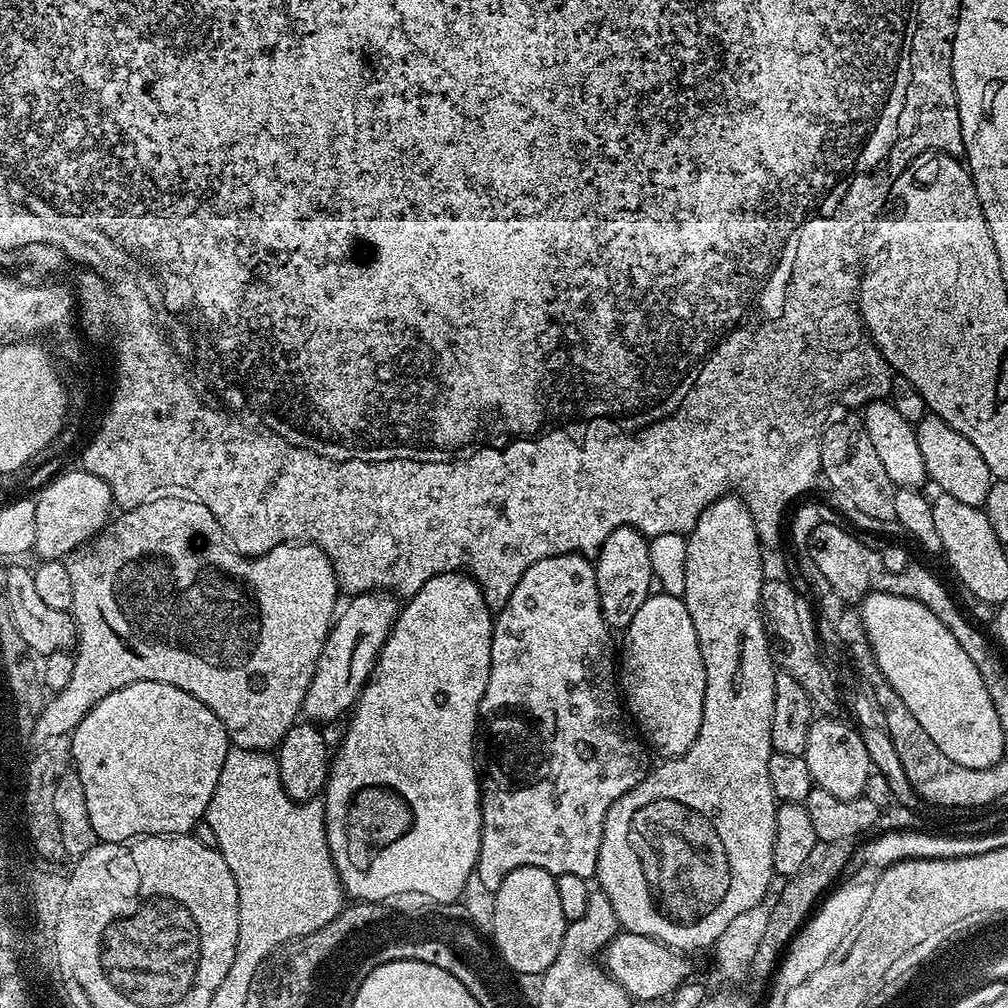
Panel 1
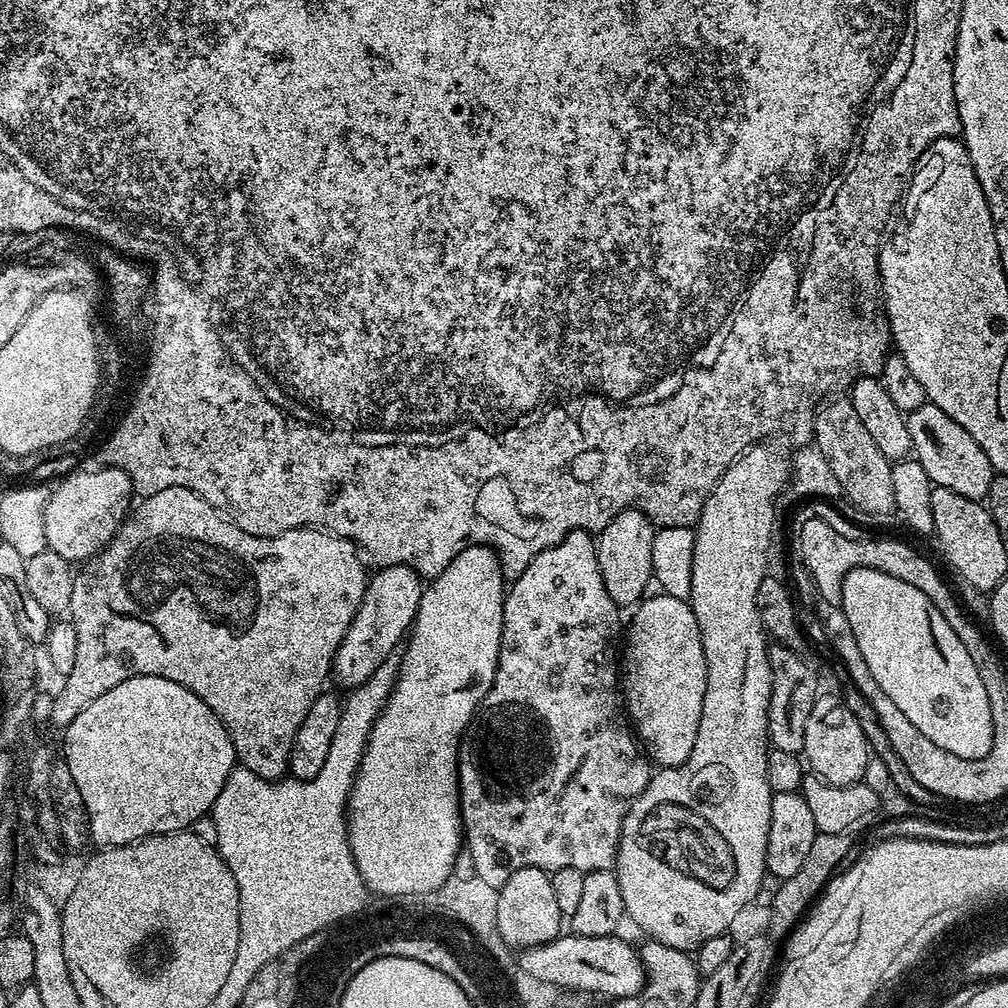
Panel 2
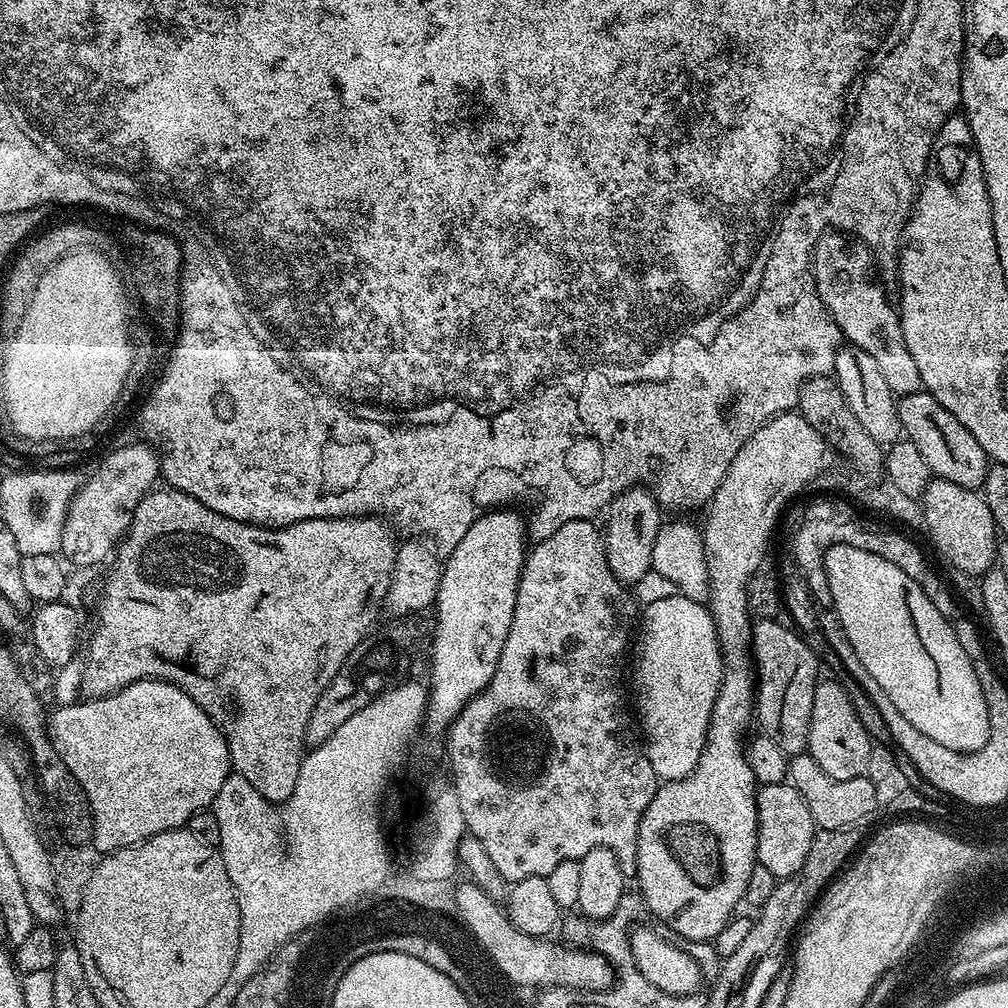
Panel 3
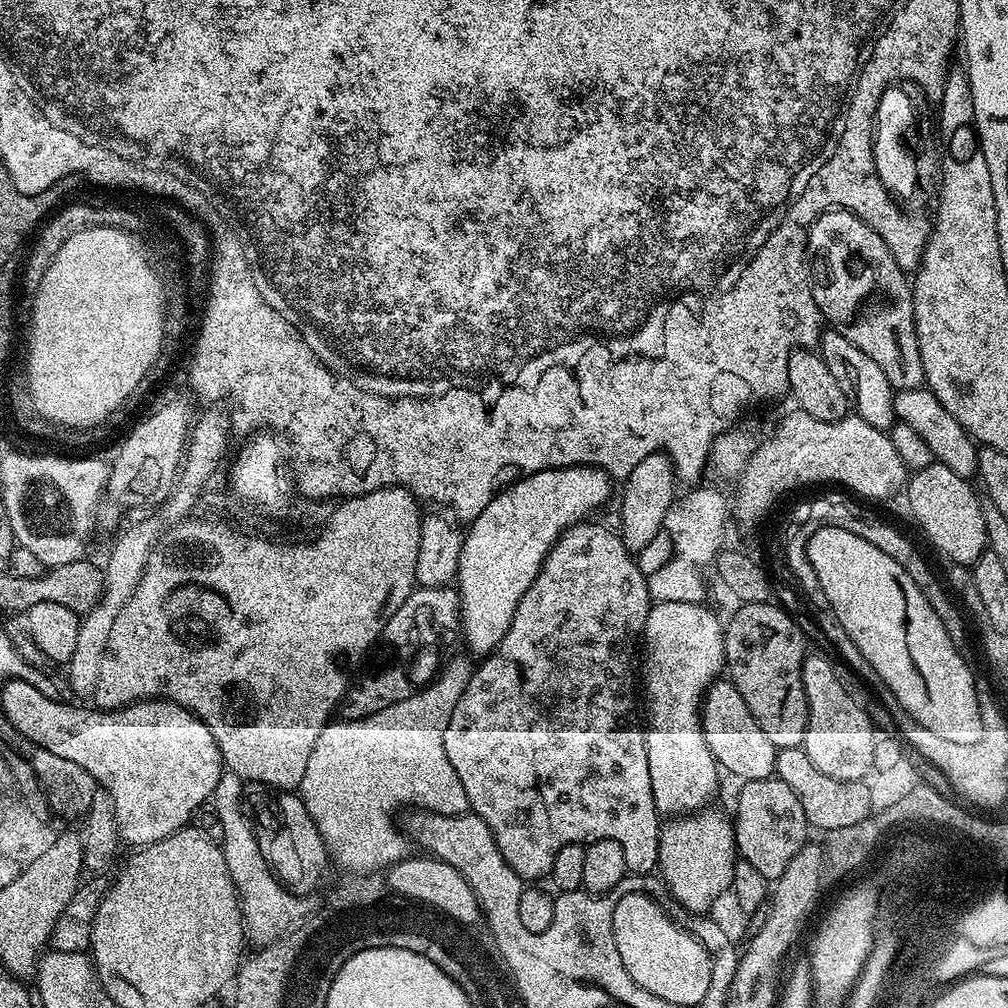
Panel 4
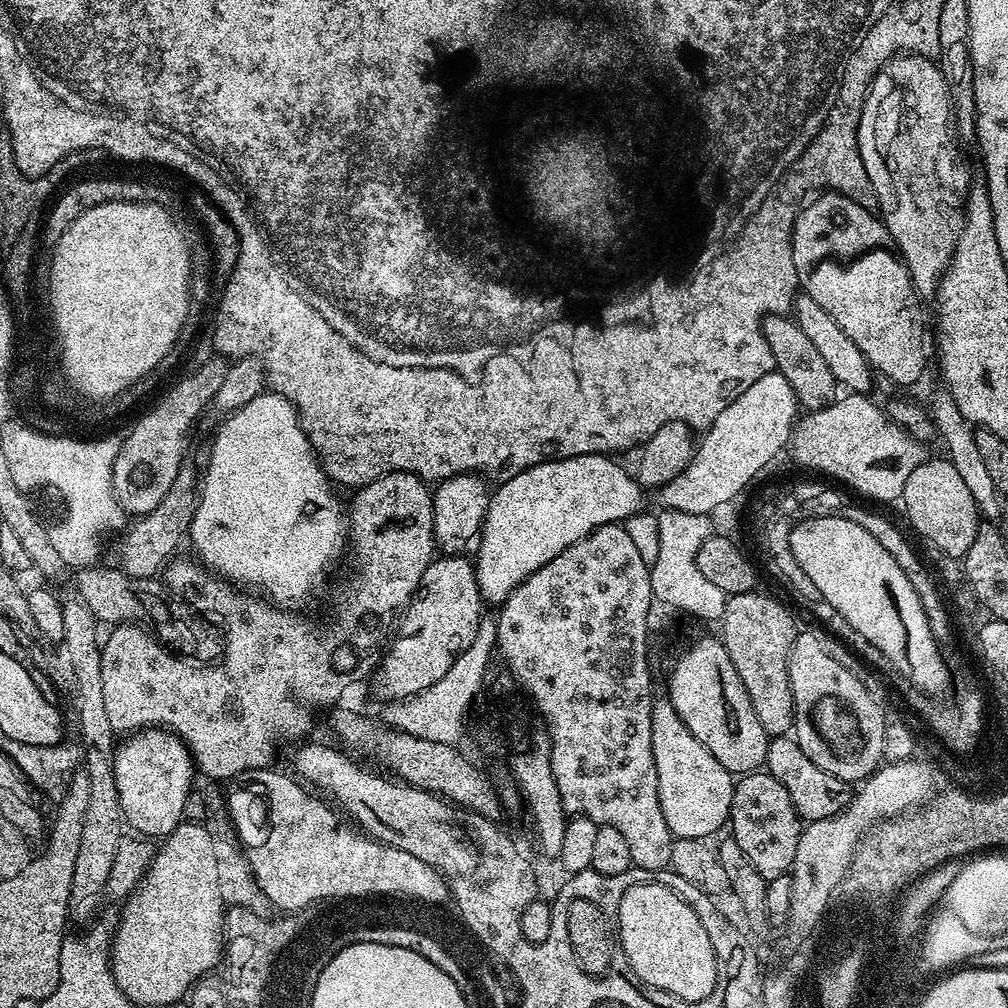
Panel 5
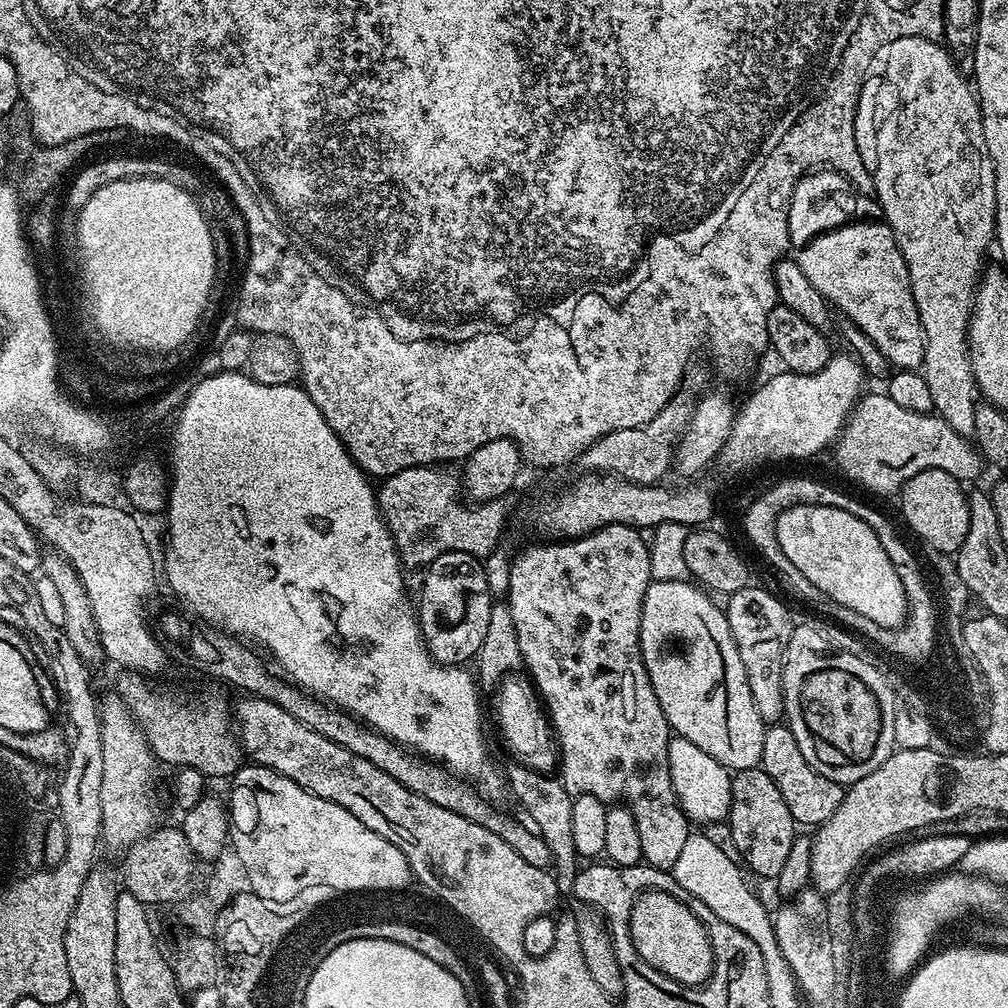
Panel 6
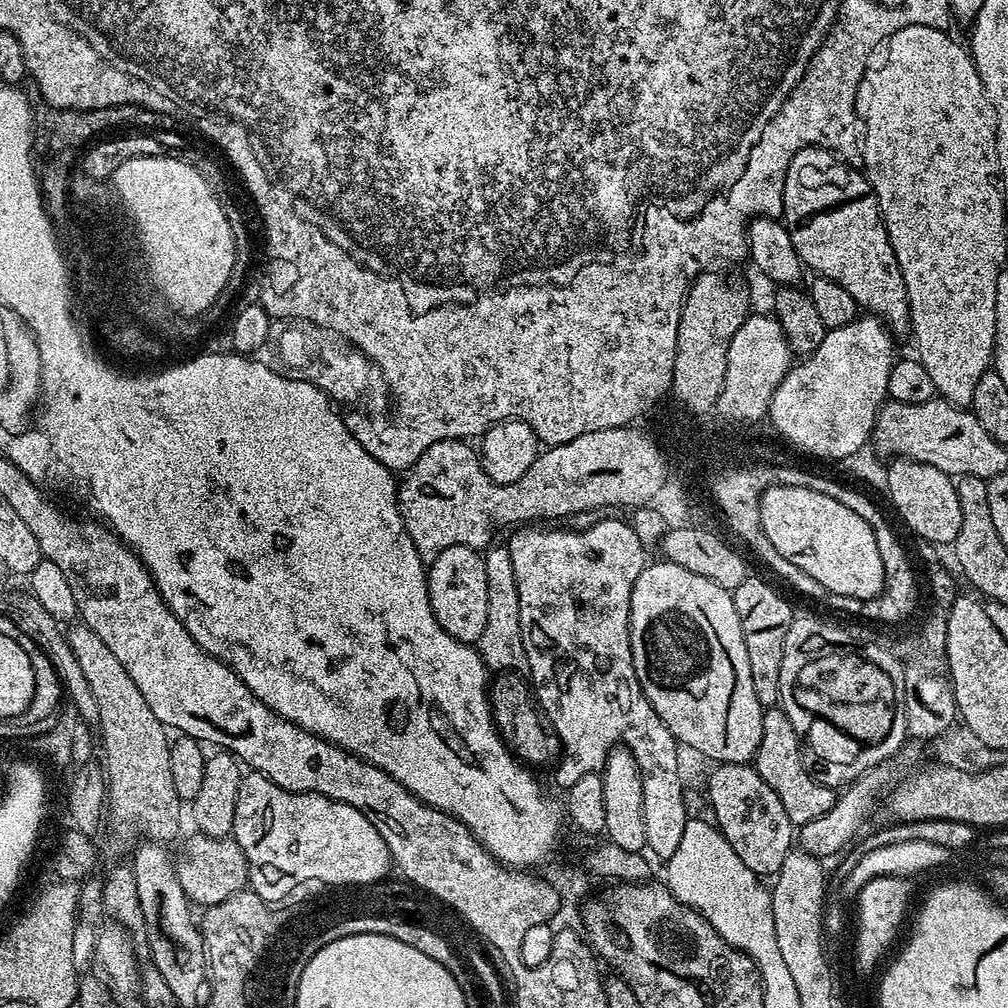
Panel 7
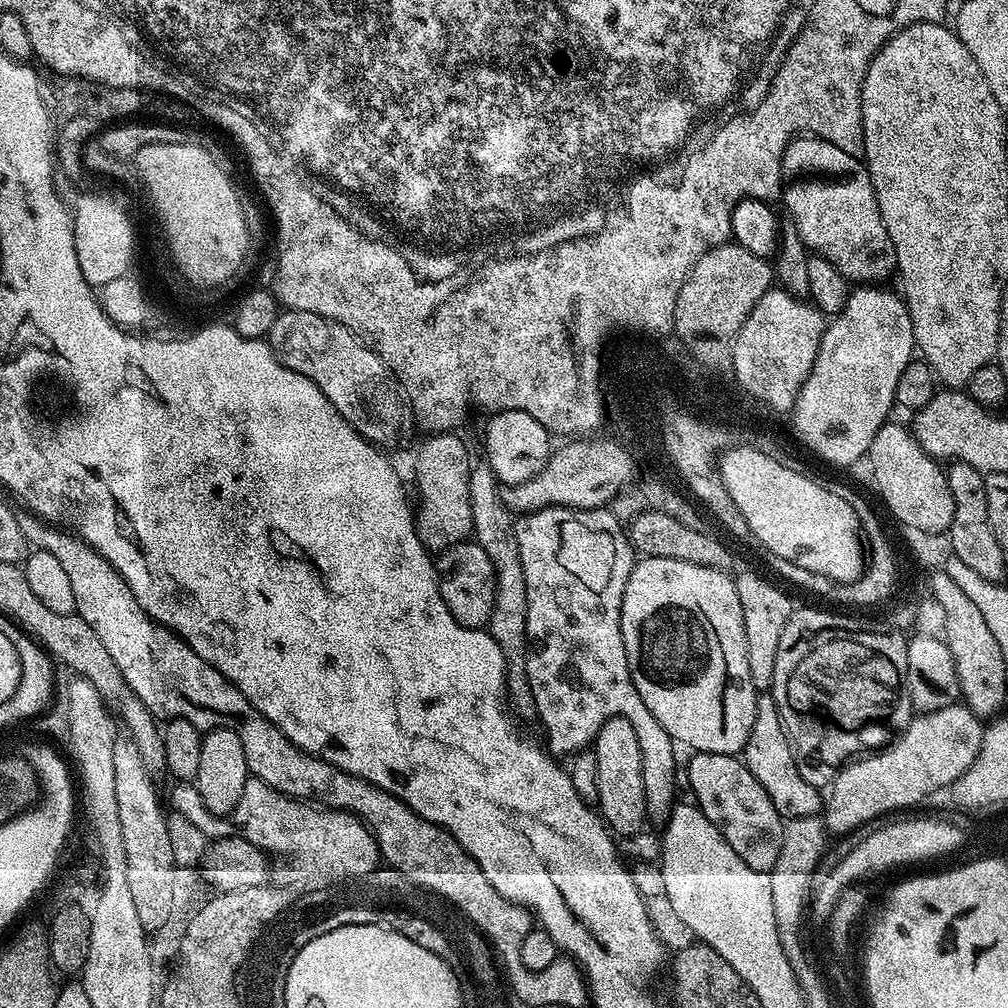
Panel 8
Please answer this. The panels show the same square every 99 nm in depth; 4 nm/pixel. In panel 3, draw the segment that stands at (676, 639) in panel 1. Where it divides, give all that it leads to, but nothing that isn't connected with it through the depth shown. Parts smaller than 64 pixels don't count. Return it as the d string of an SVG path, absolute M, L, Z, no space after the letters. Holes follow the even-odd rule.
M677 594L643 605L638 616L634 648L635 644L636 657L633 660L631 657L630 660L630 688L631 691L632 688L636 691L634 712L638 717L638 728L646 745L648 761L650 766L654 766L661 781L681 780L698 766L698 758L708 737L708 723L712 717L714 702L718 698L718 690L724 677L724 659L720 654L720 640L716 637L716 624L703 603Z

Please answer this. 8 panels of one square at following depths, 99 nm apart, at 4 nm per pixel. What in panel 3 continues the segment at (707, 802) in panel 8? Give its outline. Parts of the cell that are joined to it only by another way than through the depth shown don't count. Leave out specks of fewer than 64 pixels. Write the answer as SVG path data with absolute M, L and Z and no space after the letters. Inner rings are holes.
M787 782L783 784L762 784L756 789L756 809L758 810L758 834L756 835L757 861L770 870L777 881L790 878L798 873L810 854L810 842L818 835L814 818L810 818L810 810Z

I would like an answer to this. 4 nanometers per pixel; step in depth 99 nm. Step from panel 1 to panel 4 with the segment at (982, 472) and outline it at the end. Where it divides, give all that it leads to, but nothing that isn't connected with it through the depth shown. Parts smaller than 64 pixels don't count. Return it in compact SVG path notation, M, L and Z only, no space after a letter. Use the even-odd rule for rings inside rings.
M926 386L918 388L905 388L897 391L894 395L894 414L899 423L910 426L930 446L930 454L937 464L950 466L954 474L965 478L972 478L977 475L976 457L978 455L978 445L968 431L938 402L938 398Z

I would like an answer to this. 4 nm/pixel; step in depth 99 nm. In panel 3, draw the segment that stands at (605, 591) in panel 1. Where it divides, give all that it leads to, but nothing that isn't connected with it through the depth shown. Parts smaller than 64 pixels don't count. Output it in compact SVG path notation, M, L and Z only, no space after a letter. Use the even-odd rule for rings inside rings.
M643 486L623 492L607 509L608 525L603 525L602 528L606 562L614 578L618 578L625 586L635 585L644 574L652 571L651 554L662 523L660 515L662 515L660 504Z

